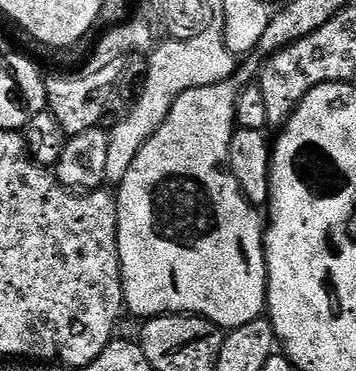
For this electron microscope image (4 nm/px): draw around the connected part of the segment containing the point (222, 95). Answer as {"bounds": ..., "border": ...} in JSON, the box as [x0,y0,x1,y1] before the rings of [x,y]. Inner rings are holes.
{"bounds":[116,82,266,330],"border":[[[223,82],[212,86],[200,86],[180,94],[172,106],[166,121],[156,130],[156,134],[136,154],[128,174],[116,188],[118,206],[118,257],[122,267],[122,294],[124,304],[141,318],[153,318],[167,314],[193,314],[204,316],[223,330],[239,328],[263,315],[266,303],[266,245],[264,243],[264,216],[257,207],[246,199],[242,187],[230,172],[230,143],[236,131],[236,119],[240,88],[234,82]]]}

